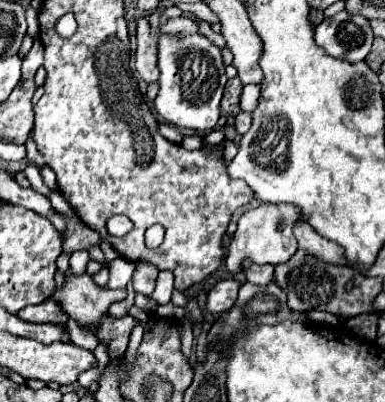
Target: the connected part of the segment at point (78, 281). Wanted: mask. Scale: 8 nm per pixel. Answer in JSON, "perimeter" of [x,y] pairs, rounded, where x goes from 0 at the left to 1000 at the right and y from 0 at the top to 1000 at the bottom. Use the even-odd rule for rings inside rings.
{"perimeter":[[[174,669],[164,714],[138,724],[138,744],[153,754],[153,764],[190,789],[200,803],[242,808],[262,799],[262,784],[278,779],[283,759],[304,744],[325,744],[330,719],[262,719],[242,704],[231,684],[195,684],[184,669]]]}

